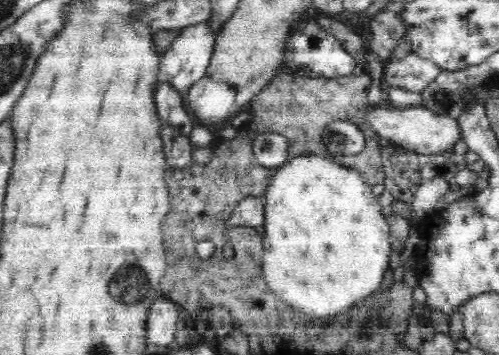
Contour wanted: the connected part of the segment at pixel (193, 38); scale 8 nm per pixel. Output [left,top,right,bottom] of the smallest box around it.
[159,22,215,95]

